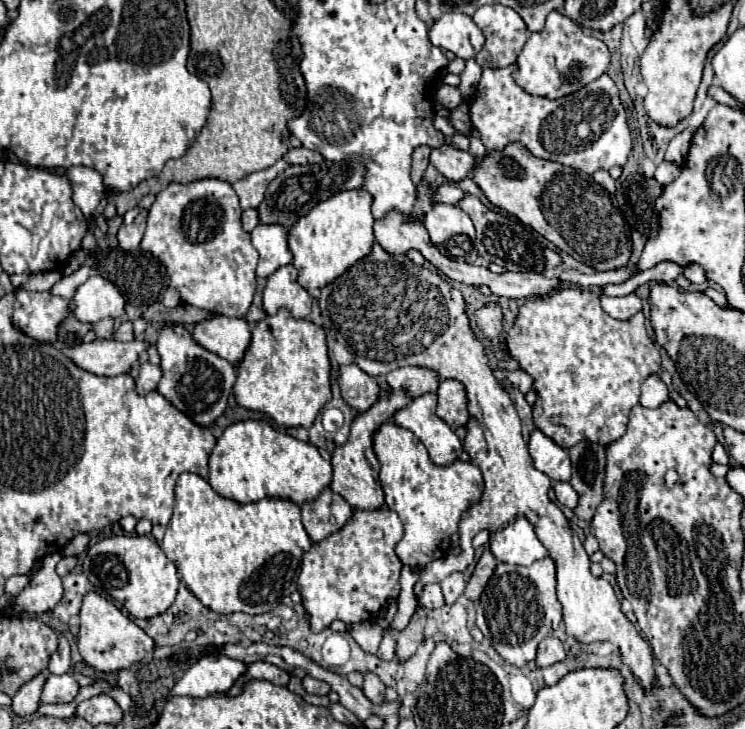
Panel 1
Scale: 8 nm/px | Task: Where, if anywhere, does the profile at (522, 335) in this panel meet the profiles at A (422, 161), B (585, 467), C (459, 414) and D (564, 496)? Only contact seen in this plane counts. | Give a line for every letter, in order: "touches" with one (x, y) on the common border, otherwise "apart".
A: apart
B: touches (587, 440)
C: apart
D: apart

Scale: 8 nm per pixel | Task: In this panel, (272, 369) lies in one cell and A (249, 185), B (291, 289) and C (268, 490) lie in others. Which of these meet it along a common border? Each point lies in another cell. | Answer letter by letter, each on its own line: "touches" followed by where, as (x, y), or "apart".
A: apart
B: touches (289, 313)
C: touches (274, 424)

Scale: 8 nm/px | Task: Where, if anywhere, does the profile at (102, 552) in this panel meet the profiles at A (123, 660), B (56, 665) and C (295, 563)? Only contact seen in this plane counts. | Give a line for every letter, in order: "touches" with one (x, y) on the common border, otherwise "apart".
A: touches (103, 594)
B: apart
C: touches (171, 560)

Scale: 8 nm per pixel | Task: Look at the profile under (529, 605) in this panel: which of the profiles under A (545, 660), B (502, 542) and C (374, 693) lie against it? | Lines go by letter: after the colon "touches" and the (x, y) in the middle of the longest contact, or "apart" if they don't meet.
A: touches (538, 645)
B: touches (522, 565)
C: apart

